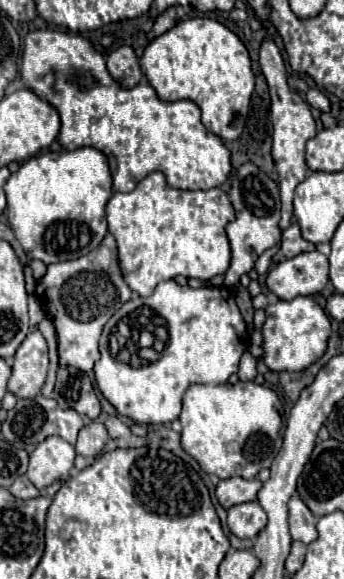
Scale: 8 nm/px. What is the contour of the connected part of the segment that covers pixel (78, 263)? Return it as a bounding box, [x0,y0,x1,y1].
[35,233,131,373]

